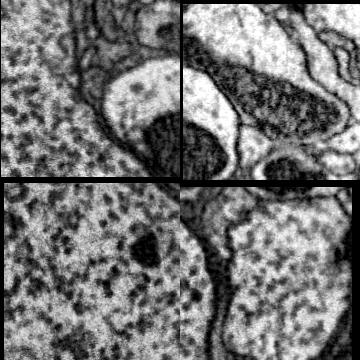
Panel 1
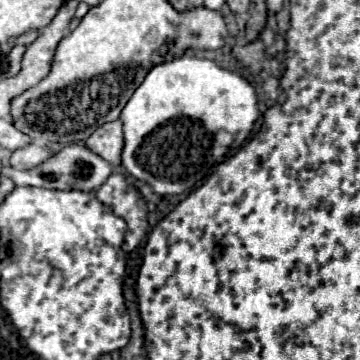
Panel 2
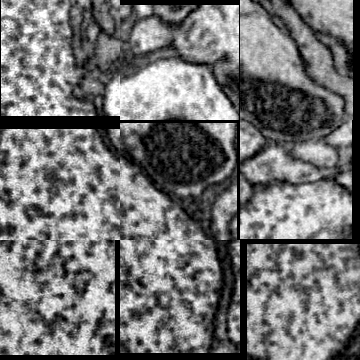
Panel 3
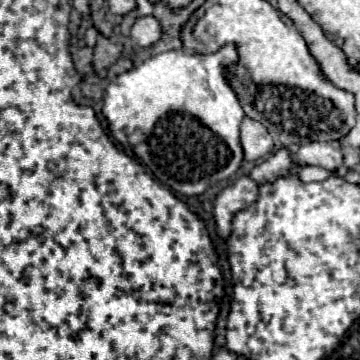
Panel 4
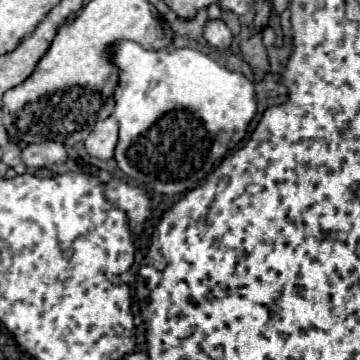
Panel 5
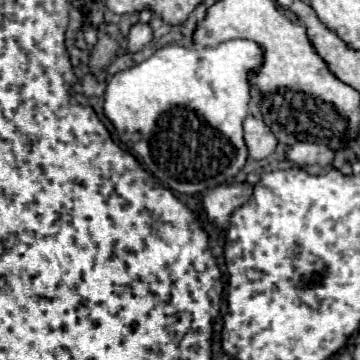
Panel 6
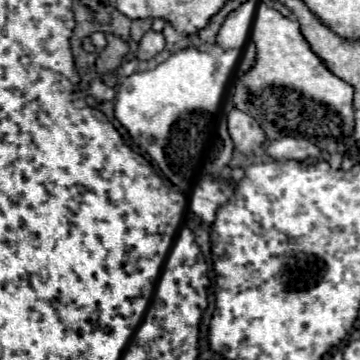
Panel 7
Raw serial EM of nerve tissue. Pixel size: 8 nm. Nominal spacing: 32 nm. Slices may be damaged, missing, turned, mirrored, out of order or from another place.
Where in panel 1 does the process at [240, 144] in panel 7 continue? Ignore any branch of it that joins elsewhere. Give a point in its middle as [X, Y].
[254, 145]

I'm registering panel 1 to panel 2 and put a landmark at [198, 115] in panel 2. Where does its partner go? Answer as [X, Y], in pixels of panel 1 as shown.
[161, 111]

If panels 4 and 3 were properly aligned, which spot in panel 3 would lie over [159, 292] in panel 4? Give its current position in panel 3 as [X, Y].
[158, 285]

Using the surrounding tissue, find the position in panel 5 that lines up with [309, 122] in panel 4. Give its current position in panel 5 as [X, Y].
[50, 122]

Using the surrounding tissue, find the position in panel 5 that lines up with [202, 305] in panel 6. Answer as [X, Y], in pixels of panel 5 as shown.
[157, 305]

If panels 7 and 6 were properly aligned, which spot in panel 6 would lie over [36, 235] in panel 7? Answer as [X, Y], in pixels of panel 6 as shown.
[30, 233]

